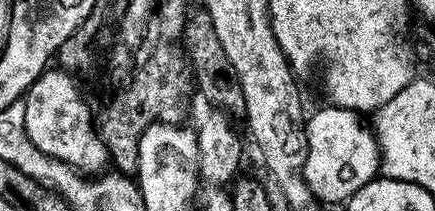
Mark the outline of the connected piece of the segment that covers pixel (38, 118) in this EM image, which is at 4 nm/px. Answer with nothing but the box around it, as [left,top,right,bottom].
[25,67,109,175]

